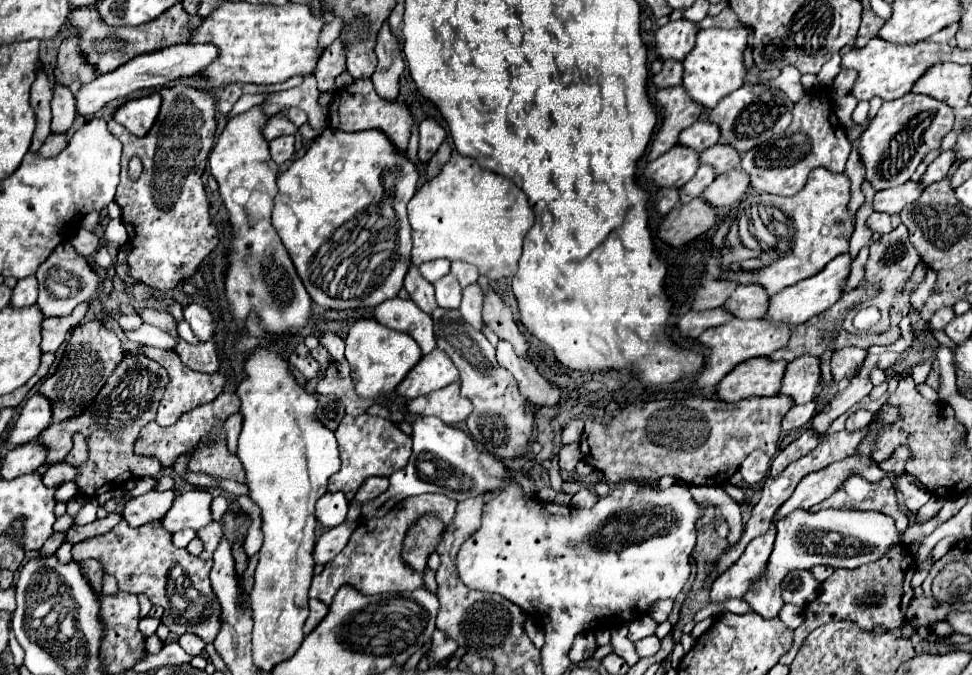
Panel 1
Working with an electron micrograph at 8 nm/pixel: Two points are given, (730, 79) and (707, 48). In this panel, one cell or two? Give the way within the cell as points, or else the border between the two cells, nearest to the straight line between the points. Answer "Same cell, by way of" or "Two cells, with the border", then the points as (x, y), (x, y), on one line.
Same cell, by way of (718, 65)

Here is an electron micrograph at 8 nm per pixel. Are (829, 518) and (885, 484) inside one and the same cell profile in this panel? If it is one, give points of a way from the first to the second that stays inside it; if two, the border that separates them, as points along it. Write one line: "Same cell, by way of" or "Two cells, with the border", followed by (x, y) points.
Two cells, with the border (809, 510), (812, 513), (829, 508), (879, 511), (884, 513), (884, 515), (892, 517), (896, 527), (904, 533)

